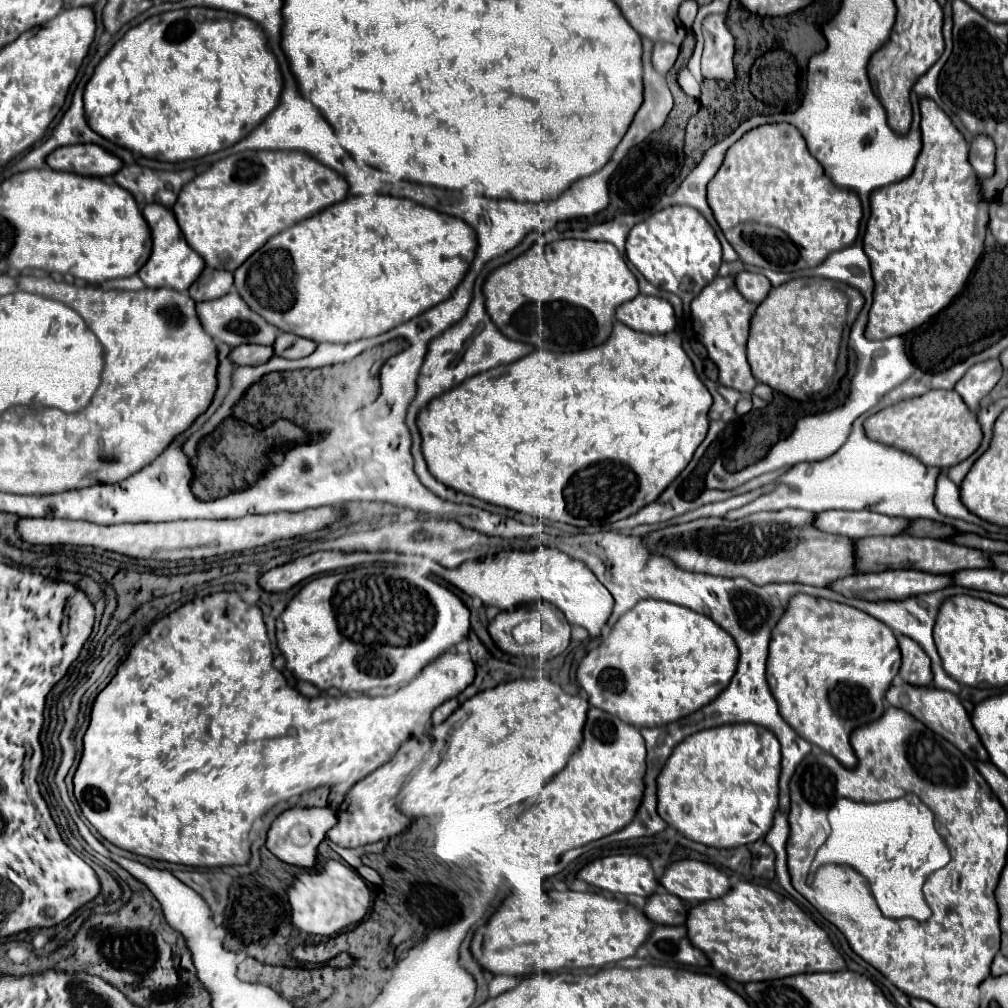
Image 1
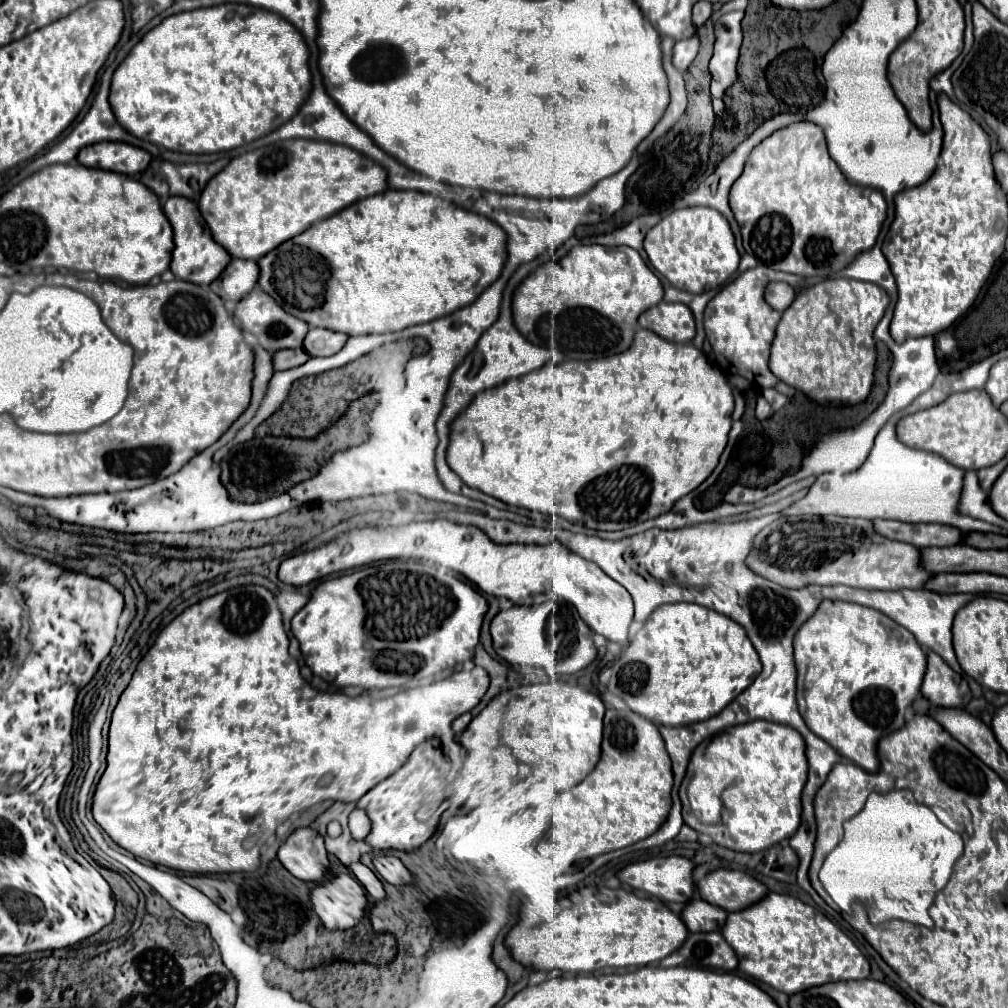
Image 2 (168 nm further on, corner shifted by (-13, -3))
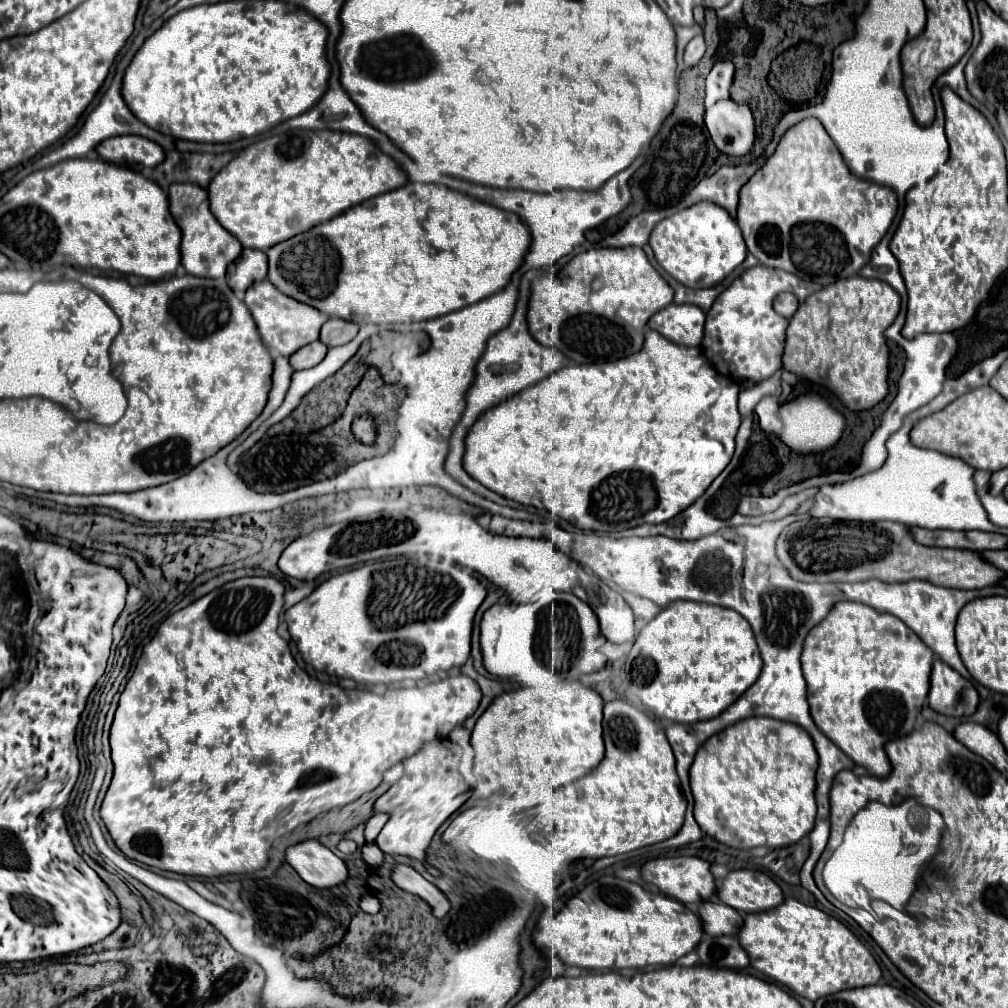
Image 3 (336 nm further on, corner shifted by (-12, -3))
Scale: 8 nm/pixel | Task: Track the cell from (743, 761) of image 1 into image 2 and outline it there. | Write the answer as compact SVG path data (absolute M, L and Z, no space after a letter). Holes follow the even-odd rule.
M763 720L731 726L725 732L703 740L695 748L689 760L687 774L679 788L683 822L693 830L711 836L713 842L719 846L739 852L759 852L795 834L801 822L801 790L805 782L807 782L805 742L797 730Z

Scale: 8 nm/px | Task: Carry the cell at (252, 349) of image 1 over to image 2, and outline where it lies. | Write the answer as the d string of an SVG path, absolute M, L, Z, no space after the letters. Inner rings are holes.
M301 348L297 350L281 350L281 352L273 352L273 368L275 370L289 370L295 366L301 366L305 360L309 360L309 354Z

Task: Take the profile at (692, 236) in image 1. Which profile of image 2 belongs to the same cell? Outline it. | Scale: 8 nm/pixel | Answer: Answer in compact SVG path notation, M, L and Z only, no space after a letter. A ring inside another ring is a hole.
M681 208L665 216L645 236L645 252L651 266L663 274L677 290L703 294L723 286L739 266L733 232L727 220L713 208Z

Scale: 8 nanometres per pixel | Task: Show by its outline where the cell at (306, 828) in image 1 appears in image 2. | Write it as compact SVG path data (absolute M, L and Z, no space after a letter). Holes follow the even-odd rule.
M297 828L281 844L279 860L295 878L305 882L319 882L329 868L323 838L313 828Z

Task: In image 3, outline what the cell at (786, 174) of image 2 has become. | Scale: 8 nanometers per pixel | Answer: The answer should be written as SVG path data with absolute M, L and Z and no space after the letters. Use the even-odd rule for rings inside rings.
M806 118L802 122L798 122L796 126L792 126L780 140L776 152L768 158L768 162L752 176L752 180L740 190L740 204L738 204L738 226L744 234L744 240L746 240L746 246L748 246L748 252L752 256L756 256L760 260L760 264L764 266L772 266L772 268L782 268L786 272L792 272L794 276L802 278L802 280L812 280L812 282L818 282L822 286L826 284L832 284L836 280L842 280L842 278L850 278L854 274L858 274L860 268L864 268L868 264L868 258L874 250L874 246L882 240L882 236L888 232L888 228L892 226L892 220L898 212L898 198L896 198L896 192L892 192L888 186L878 186L874 182L868 182L864 178L858 178L850 172L850 168L846 166L846 162L842 160L842 154L838 152L838 148L834 146L832 138L828 136L828 132L824 130L824 126L816 120L816 118Z

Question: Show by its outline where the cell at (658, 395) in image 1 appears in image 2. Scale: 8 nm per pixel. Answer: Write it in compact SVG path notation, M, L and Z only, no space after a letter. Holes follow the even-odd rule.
M639 328L635 332L633 344L623 354L615 354L611 358L597 358L589 362L581 362L581 360L567 360L559 364L549 362L525 376L507 380L505 384L499 384L497 388L479 392L473 398L473 402L451 422L451 432L449 432L451 442L447 448L447 464L465 484L505 504L543 512L543 514L555 514L569 522L587 524L587 528L593 528L593 530L623 530L639 522L645 522L649 518L655 518L663 512L669 512L671 506L681 496L697 488L713 472L727 444L727 434L731 430L731 412L733 412L733 394L727 384L727 378L707 362L703 352L699 352L689 342L687 344L667 342L659 338L655 332Z

